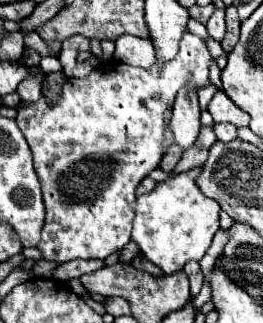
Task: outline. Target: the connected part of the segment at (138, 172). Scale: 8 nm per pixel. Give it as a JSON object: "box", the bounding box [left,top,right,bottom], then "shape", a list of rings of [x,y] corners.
{"box":[16,32,210,262],"shape":[[[186,32],[182,42],[180,42],[180,50],[176,54],[176,58],[172,62],[166,62],[162,68],[158,68],[158,64],[154,64],[152,68],[144,70],[144,68],[134,68],[134,66],[126,66],[122,62],[110,62],[106,64],[106,68],[100,70],[92,70],[88,76],[84,78],[68,78],[64,82],[64,92],[62,92],[62,100],[58,104],[48,104],[44,98],[40,98],[38,102],[30,104],[28,108],[18,108],[18,116],[16,116],[16,124],[22,130],[24,138],[30,144],[30,150],[34,154],[34,168],[36,174],[40,178],[42,184],[42,196],[44,196],[44,204],[46,204],[46,224],[42,228],[42,240],[38,244],[38,248],[42,250],[42,258],[46,260],[54,260],[54,262],[68,262],[68,260],[88,260],[88,258],[100,258],[104,260],[108,254],[122,250],[128,242],[130,242],[130,232],[132,232],[132,220],[134,220],[134,210],[132,206],[136,206],[136,186],[140,184],[140,180],[144,180],[154,168],[158,168],[160,160],[162,160],[162,138],[164,138],[164,112],[168,110],[168,104],[174,102],[178,90],[182,86],[190,86],[190,88],[204,88],[208,86],[208,68],[210,68],[210,52],[204,44],[202,38]]]}

